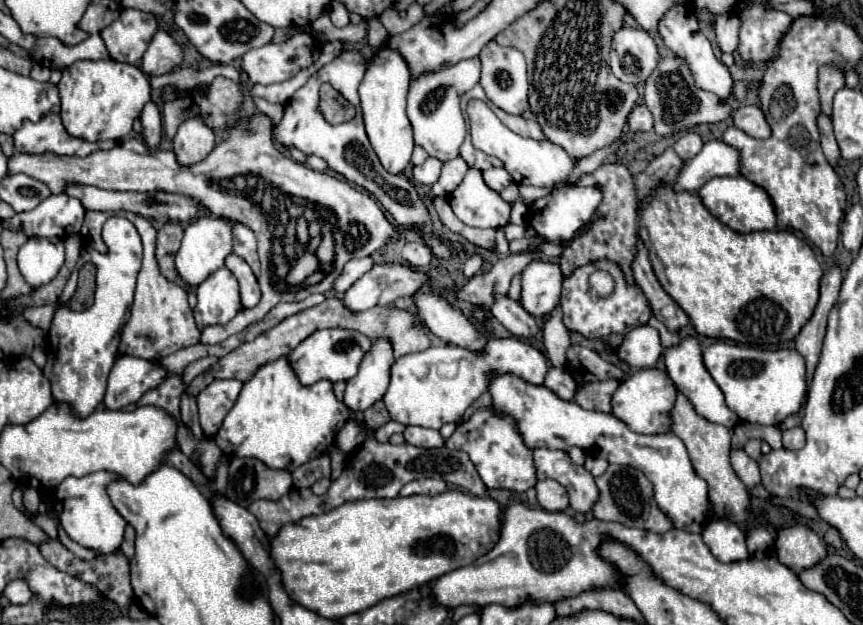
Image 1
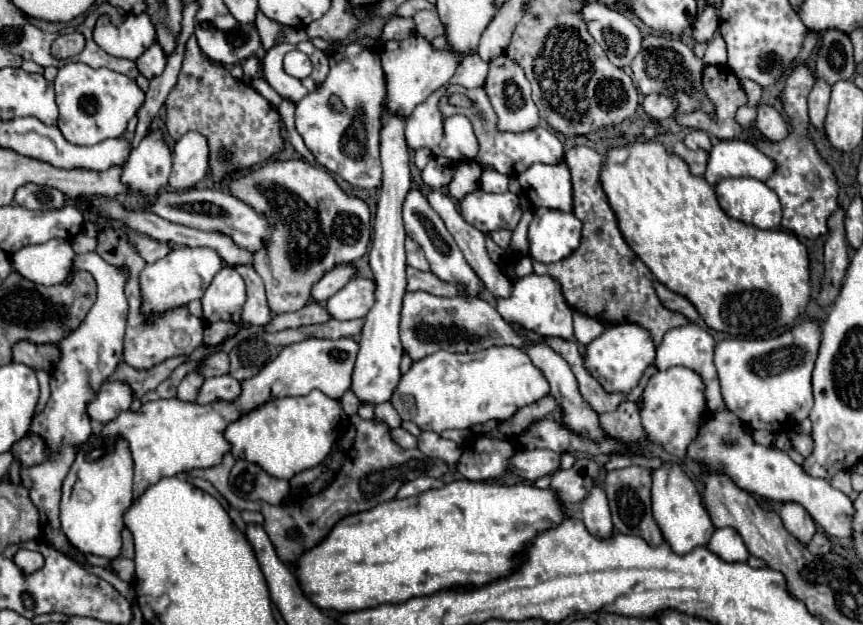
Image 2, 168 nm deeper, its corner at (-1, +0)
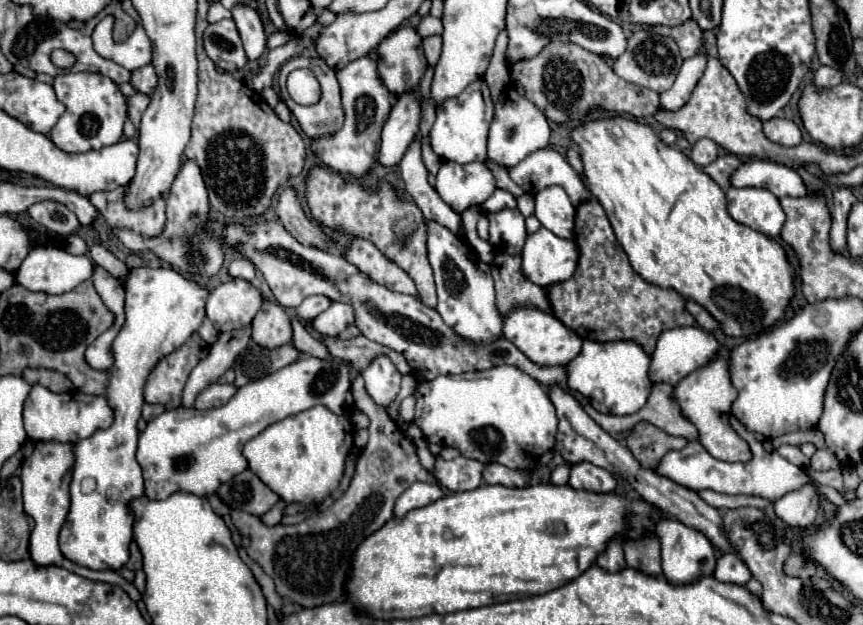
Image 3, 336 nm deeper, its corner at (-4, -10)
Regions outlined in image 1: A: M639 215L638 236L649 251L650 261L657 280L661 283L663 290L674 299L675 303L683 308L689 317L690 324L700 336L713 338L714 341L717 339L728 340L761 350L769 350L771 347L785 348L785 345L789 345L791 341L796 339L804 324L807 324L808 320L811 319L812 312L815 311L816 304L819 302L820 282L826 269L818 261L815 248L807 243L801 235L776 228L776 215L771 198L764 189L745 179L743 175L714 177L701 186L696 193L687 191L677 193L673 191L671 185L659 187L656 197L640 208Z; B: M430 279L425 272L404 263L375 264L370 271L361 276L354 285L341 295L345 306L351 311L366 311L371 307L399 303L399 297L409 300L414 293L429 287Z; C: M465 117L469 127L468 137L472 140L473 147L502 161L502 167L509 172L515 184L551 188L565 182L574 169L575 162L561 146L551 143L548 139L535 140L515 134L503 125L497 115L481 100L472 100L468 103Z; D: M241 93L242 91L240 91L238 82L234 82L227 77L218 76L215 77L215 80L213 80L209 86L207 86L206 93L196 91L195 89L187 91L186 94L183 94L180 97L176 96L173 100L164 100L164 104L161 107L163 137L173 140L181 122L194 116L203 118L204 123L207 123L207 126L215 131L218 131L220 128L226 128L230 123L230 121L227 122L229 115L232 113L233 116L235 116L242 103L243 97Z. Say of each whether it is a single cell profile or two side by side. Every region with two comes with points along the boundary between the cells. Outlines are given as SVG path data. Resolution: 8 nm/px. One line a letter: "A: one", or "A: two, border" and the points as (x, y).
A: two, border (696, 193), (702, 204), (712, 214), (737, 232), (746, 233), (776, 228)
B: one
C: one
D: one

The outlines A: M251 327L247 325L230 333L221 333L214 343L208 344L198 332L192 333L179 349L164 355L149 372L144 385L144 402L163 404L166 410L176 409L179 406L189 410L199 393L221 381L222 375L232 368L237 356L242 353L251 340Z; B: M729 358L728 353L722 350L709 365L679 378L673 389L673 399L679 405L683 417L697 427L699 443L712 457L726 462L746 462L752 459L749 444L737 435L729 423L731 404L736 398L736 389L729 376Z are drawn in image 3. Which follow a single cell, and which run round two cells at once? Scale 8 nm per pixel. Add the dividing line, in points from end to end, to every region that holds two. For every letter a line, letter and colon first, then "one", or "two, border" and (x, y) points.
A: two, border (210, 344), (206, 355), (190, 371), (184, 382), (181, 391), (181, 405)
B: one

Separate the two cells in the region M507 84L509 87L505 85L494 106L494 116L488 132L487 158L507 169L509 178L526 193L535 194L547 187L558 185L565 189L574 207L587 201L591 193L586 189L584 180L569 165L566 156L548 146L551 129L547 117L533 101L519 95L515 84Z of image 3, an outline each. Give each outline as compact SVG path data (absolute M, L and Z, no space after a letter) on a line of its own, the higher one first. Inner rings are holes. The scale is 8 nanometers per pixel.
M511 82L507 84L509 87L505 85L499 101L494 106L494 116L488 132L487 151L487 158L505 169L517 165L527 155L548 147L551 134L550 122L541 109L527 97L519 95L515 84Z
M549 146L527 155L517 165L508 167L507 172L509 178L526 193L535 194L558 185L565 189L574 207L591 197L584 180L569 165L566 156Z

